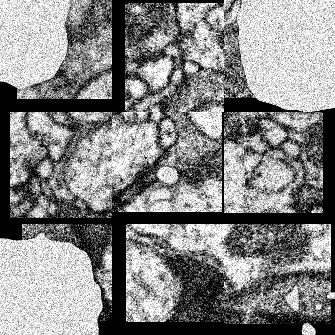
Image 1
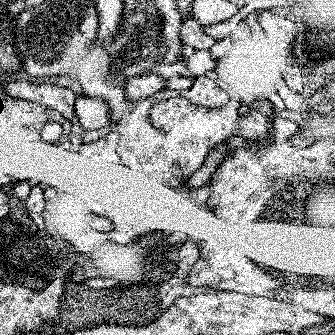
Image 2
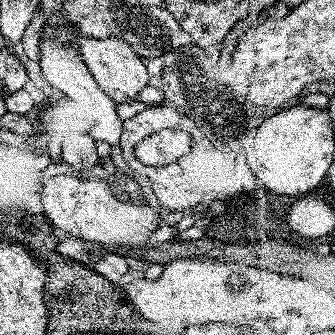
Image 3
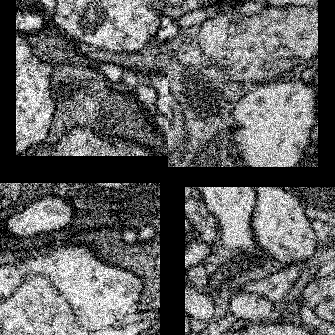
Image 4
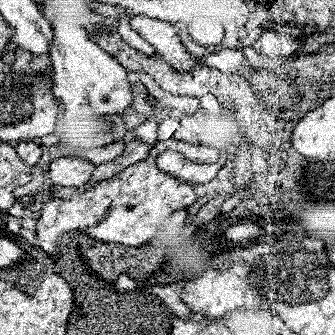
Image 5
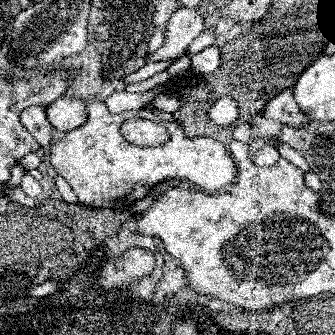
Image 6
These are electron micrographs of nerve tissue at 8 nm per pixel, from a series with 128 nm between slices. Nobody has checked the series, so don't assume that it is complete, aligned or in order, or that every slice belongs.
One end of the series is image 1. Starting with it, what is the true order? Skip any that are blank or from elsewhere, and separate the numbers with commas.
1, 6, 2, 5, 4, 3

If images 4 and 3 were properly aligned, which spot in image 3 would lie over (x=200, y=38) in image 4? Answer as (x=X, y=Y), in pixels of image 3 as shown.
(x=225, y=63)

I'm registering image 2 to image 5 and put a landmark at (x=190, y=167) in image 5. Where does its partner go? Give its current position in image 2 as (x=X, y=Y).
(x=222, y=102)

